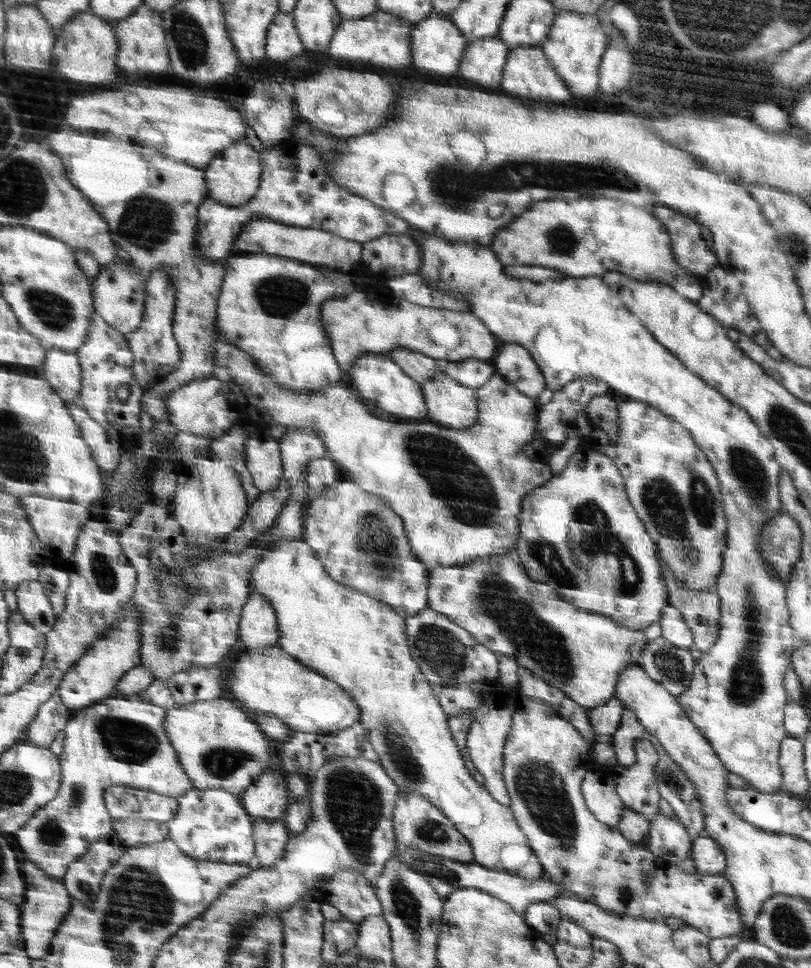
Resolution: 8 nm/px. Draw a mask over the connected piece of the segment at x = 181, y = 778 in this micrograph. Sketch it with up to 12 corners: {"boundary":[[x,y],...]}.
{"boundary":[[110,697],[65,730],[58,797],[16,834],[66,876],[114,832],[111,787],[196,789],[168,708]]}

